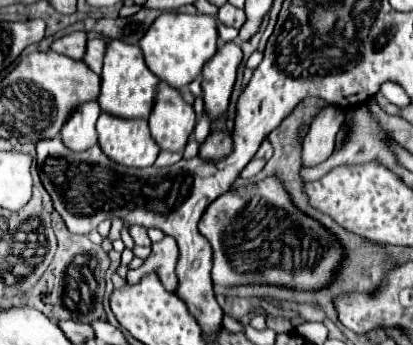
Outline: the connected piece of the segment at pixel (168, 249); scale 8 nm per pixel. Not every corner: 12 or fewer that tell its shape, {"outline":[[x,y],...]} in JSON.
{"outline":[[165,236],[152,243],[152,253],[126,281],[138,283],[156,271],[168,291],[176,291],[174,273],[179,257],[175,239]]}

